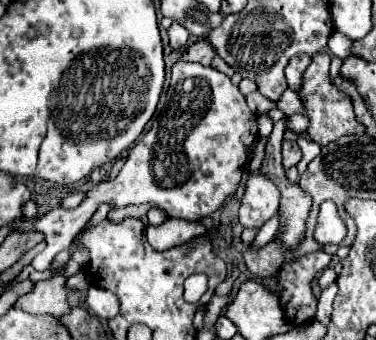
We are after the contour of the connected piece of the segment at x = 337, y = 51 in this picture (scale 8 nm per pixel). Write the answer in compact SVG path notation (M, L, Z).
M334 30L332 36L330 36L330 40L328 40L328 50L330 50L334 56L344 58L344 56L348 56L350 44L352 44L352 40L348 40L344 34L340 34L338 30Z

